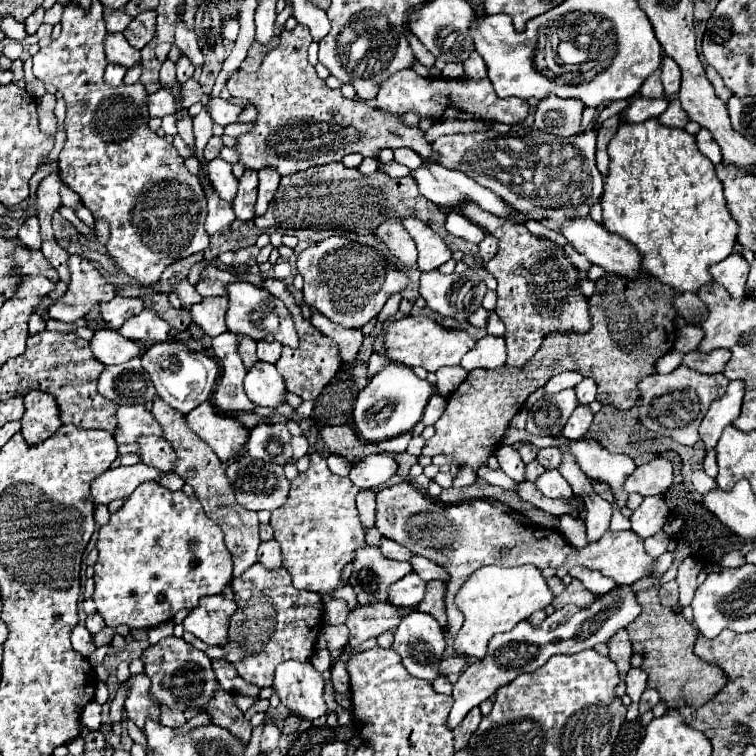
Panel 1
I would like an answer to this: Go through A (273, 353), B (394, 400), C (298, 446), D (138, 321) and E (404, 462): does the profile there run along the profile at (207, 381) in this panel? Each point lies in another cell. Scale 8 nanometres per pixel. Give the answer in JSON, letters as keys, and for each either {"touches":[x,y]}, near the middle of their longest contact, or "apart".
{"A":"apart","B":"apart","C":"apart","D":{"touches":[159,341]},"E":"apart"}

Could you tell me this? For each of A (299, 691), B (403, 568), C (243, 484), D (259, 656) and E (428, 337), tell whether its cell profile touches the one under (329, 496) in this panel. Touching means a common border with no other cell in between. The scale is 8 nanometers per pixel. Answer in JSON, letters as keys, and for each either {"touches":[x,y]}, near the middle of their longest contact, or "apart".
{"A":"apart","B":{"touches":[354,593]},"C":{"touches":[286,499]},"D":{"touches":[296,587]},"E":"apart"}

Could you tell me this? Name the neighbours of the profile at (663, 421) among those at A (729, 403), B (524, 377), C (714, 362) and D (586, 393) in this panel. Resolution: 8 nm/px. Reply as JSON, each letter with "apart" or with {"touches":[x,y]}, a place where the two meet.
{"A":{"touches":[709,408]},"B":{"touches":[638,383]},"C":{"touches":[702,371]},"D":"apart"}

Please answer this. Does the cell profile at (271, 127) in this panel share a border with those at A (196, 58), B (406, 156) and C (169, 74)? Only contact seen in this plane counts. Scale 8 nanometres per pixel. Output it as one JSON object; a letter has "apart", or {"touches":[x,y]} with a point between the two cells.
{"A":"apart","B":{"touches":[411,149]},"C":"apart"}

